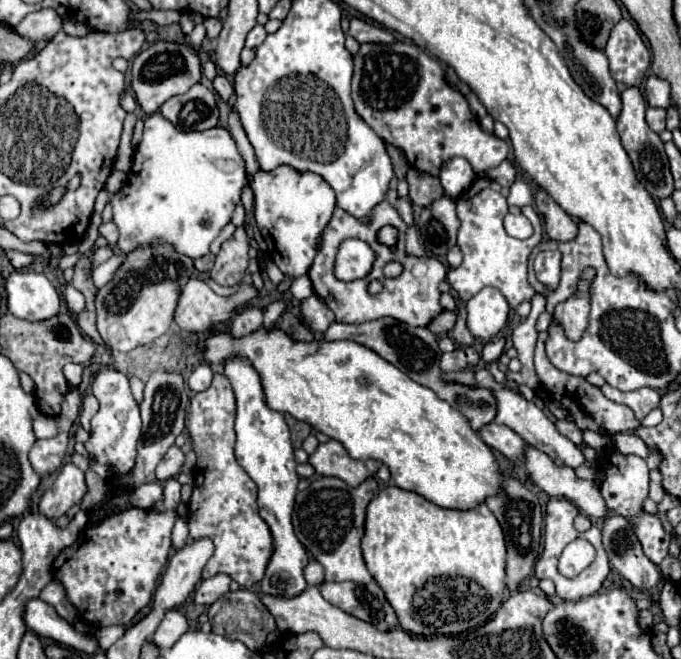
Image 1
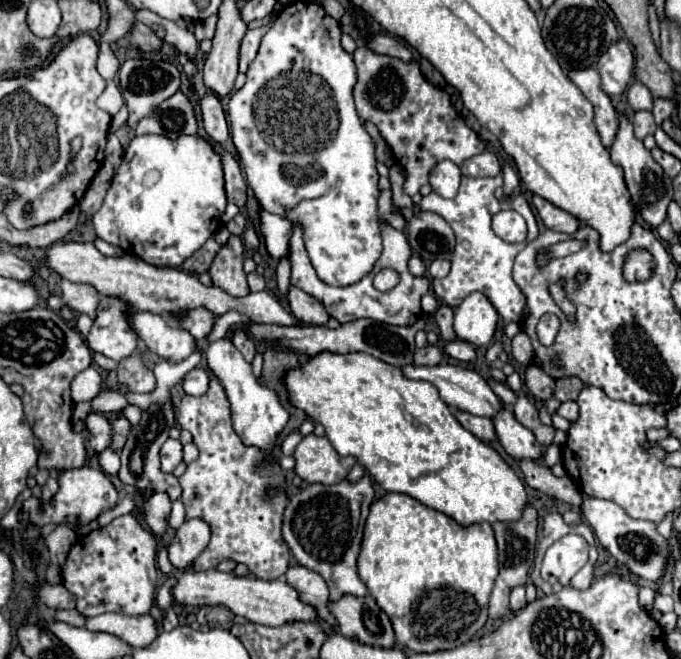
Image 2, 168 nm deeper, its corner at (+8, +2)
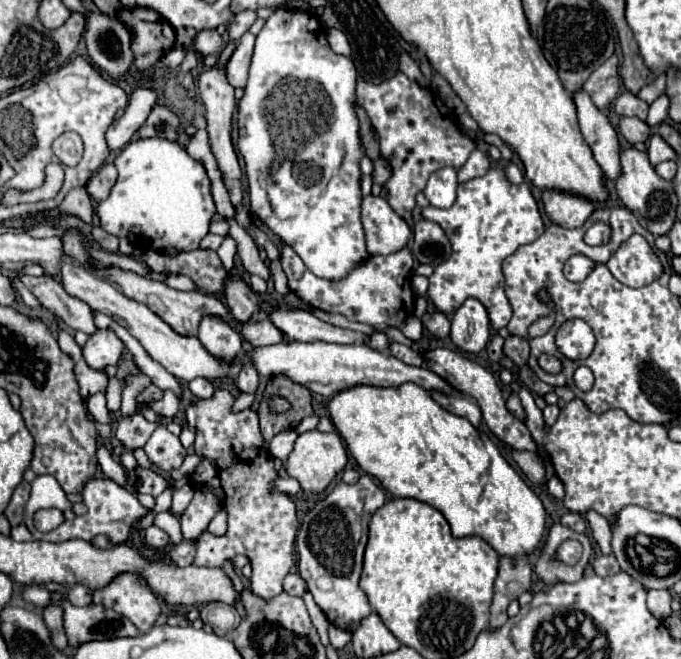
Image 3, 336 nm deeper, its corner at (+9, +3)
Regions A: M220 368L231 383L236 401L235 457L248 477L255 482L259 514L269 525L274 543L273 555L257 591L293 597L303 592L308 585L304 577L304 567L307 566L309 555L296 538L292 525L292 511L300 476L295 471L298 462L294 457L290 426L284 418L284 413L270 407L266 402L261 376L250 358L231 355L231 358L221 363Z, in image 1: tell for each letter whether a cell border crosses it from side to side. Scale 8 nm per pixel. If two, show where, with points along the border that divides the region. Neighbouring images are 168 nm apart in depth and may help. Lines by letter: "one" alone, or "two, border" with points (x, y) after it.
A: one

